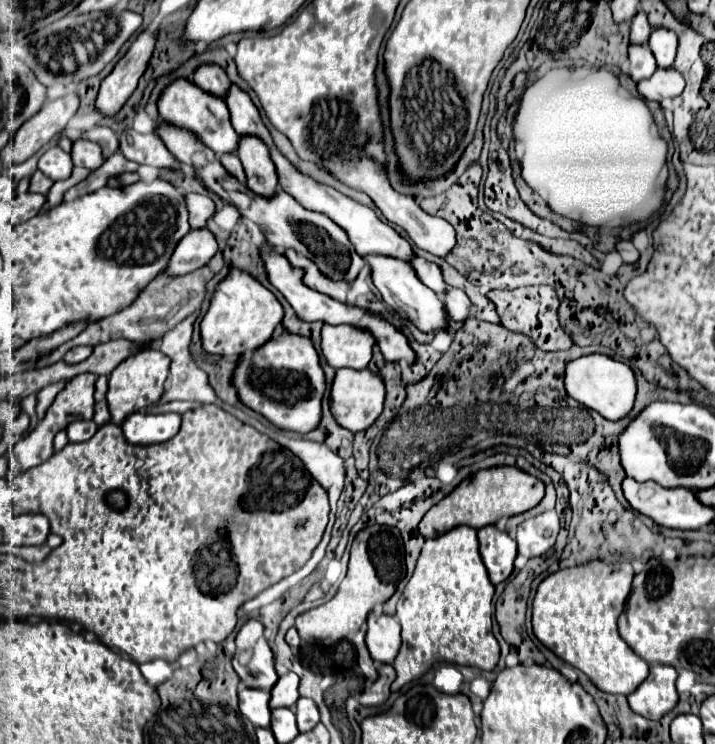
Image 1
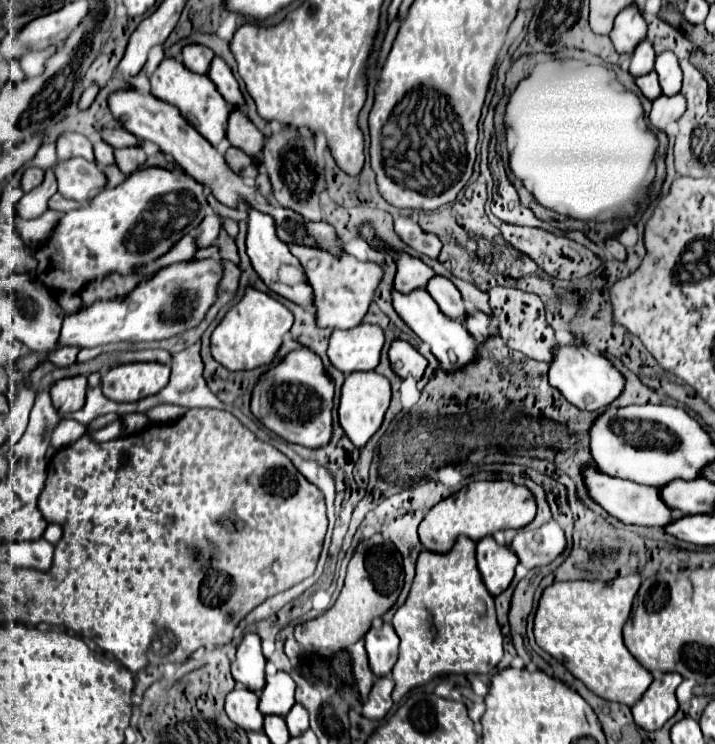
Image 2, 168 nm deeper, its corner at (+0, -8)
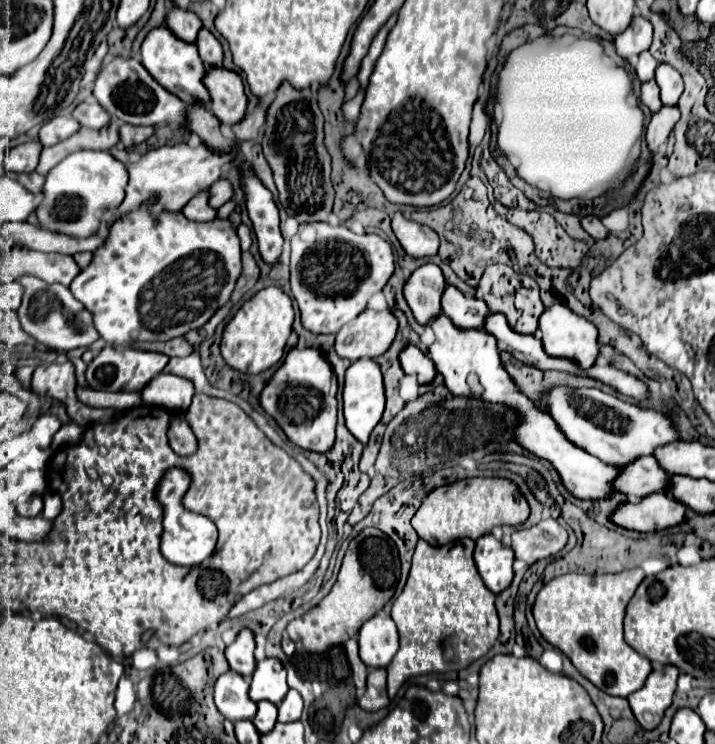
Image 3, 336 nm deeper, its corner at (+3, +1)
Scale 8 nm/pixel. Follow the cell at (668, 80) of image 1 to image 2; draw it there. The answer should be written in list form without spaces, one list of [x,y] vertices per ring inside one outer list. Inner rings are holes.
[[[661,96],[653,102],[653,110],[649,114],[649,120],[655,128],[665,130],[667,124],[679,120],[685,112],[685,96]]]

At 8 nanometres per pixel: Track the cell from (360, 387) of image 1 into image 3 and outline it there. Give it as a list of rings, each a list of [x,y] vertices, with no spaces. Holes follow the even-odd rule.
[[[358,359],[354,361],[346,371],[344,381],[344,417],[348,431],[366,445],[372,429],[378,425],[380,417],[384,413],[384,385],[382,385],[382,373],[374,359]]]

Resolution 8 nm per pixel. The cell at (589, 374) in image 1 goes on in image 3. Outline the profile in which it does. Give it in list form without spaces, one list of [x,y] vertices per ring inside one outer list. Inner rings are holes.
[[[552,305],[550,309],[544,311],[544,315],[540,317],[540,341],[548,355],[556,359],[572,359],[574,363],[580,365],[582,371],[586,371],[588,367],[594,367],[600,355],[598,329],[588,319],[584,319],[582,315],[576,315],[566,305]]]

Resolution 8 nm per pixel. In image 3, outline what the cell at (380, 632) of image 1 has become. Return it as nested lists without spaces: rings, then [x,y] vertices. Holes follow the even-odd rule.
[[[388,615],[368,619],[358,635],[360,657],[368,667],[388,667],[398,651],[398,631]]]

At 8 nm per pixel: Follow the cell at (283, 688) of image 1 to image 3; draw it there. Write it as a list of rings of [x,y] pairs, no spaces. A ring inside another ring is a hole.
[[[264,659],[256,665],[250,683],[250,699],[252,701],[270,701],[278,705],[288,693],[286,671],[280,667],[278,659]]]

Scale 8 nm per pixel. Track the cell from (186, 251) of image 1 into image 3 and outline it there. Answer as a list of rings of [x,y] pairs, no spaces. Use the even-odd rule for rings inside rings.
[[[218,179],[218,181],[210,187],[210,199],[208,199],[210,207],[212,207],[212,209],[218,209],[218,207],[222,207],[226,201],[230,201],[230,199],[232,199],[232,187],[230,187],[230,183],[224,181],[224,179]]]

